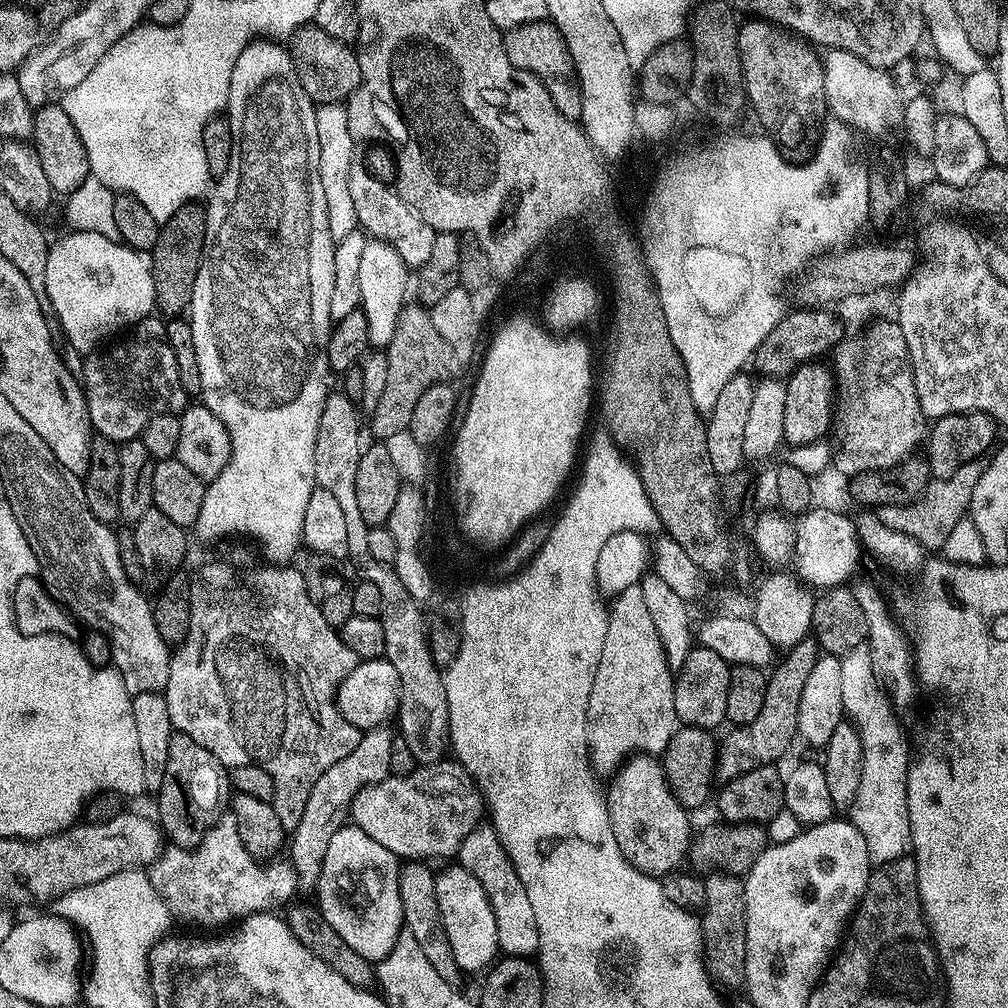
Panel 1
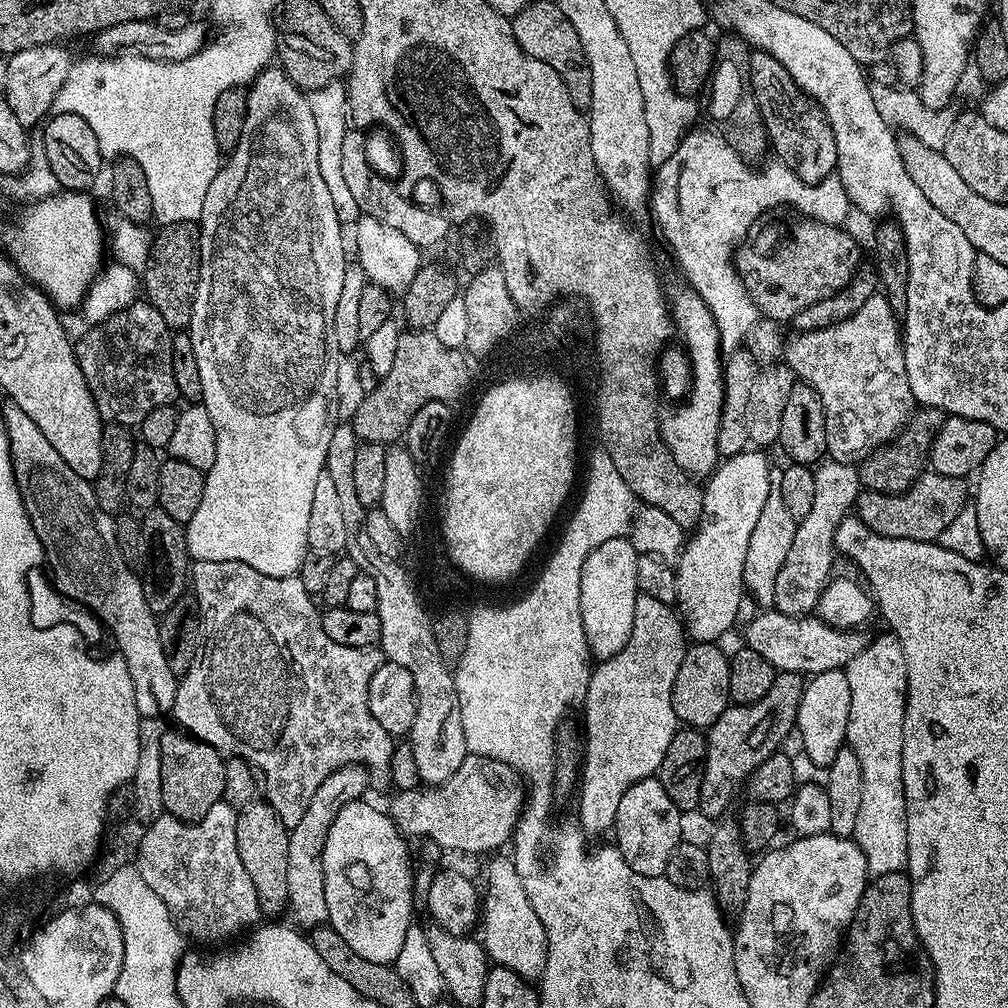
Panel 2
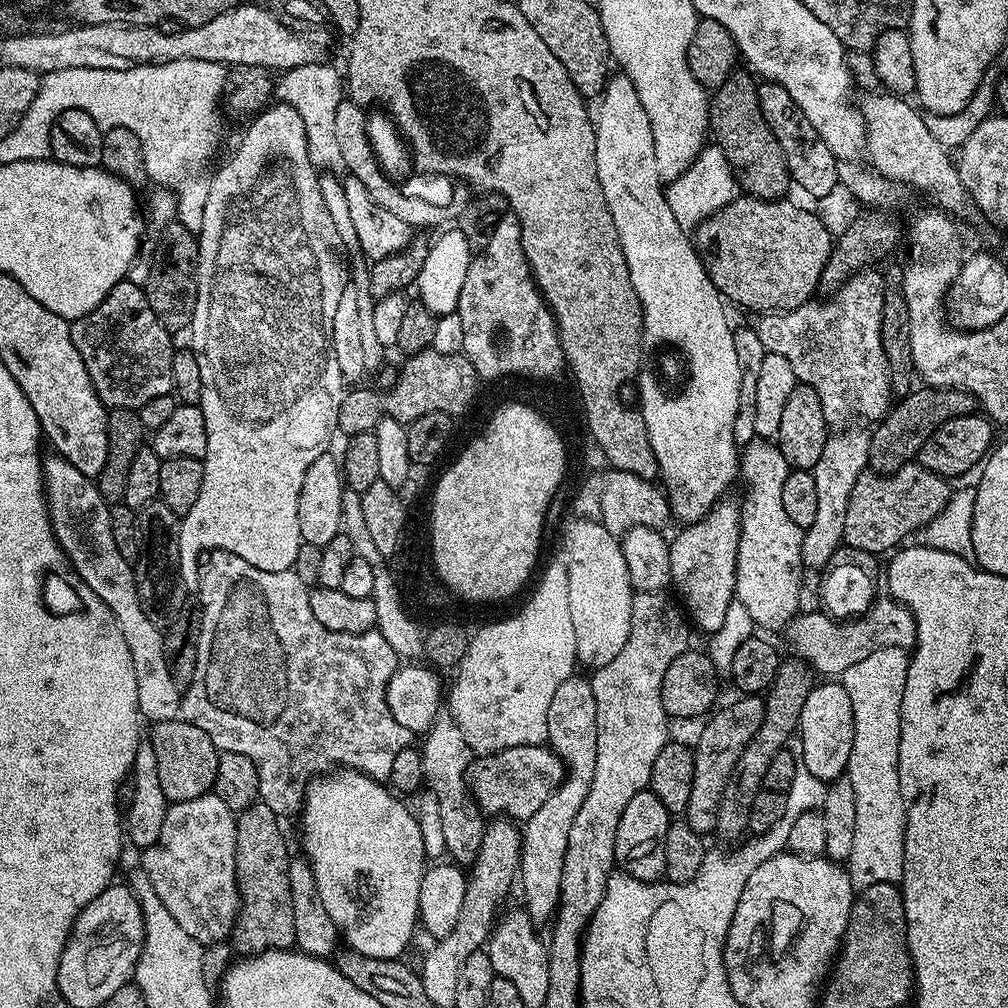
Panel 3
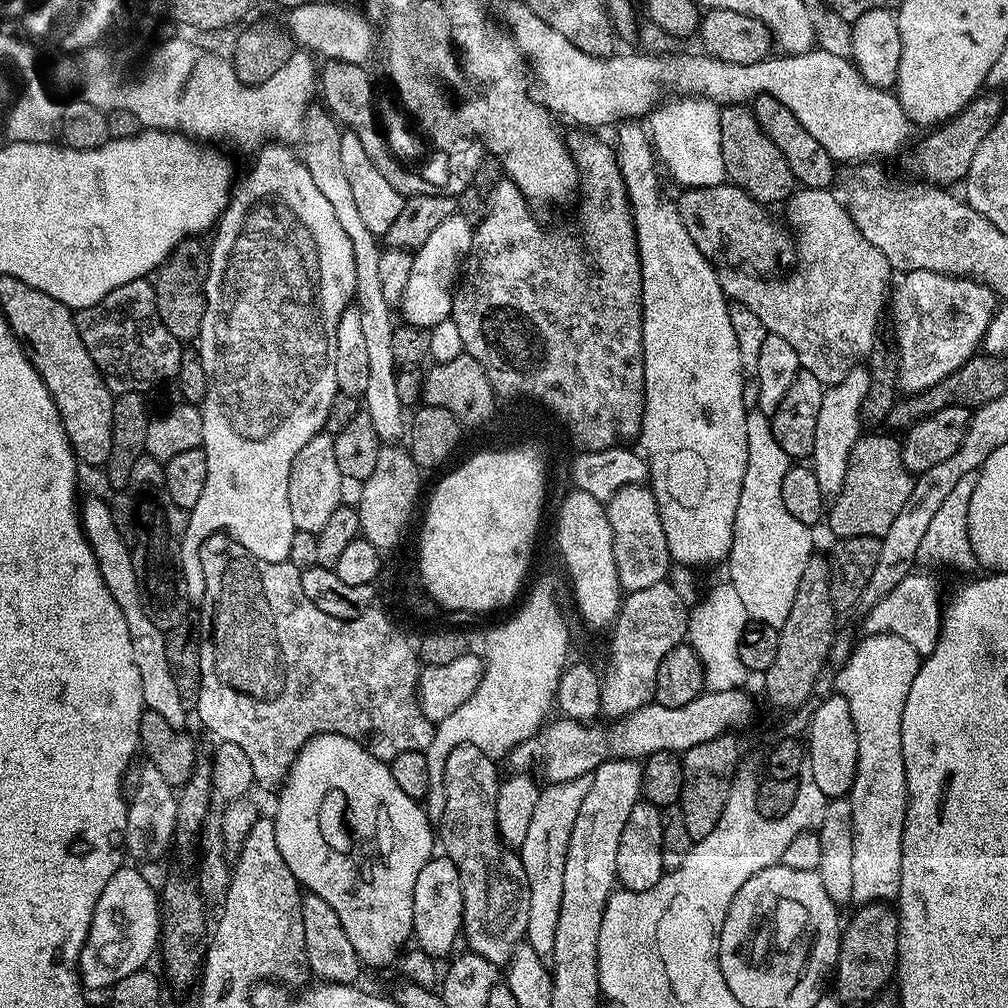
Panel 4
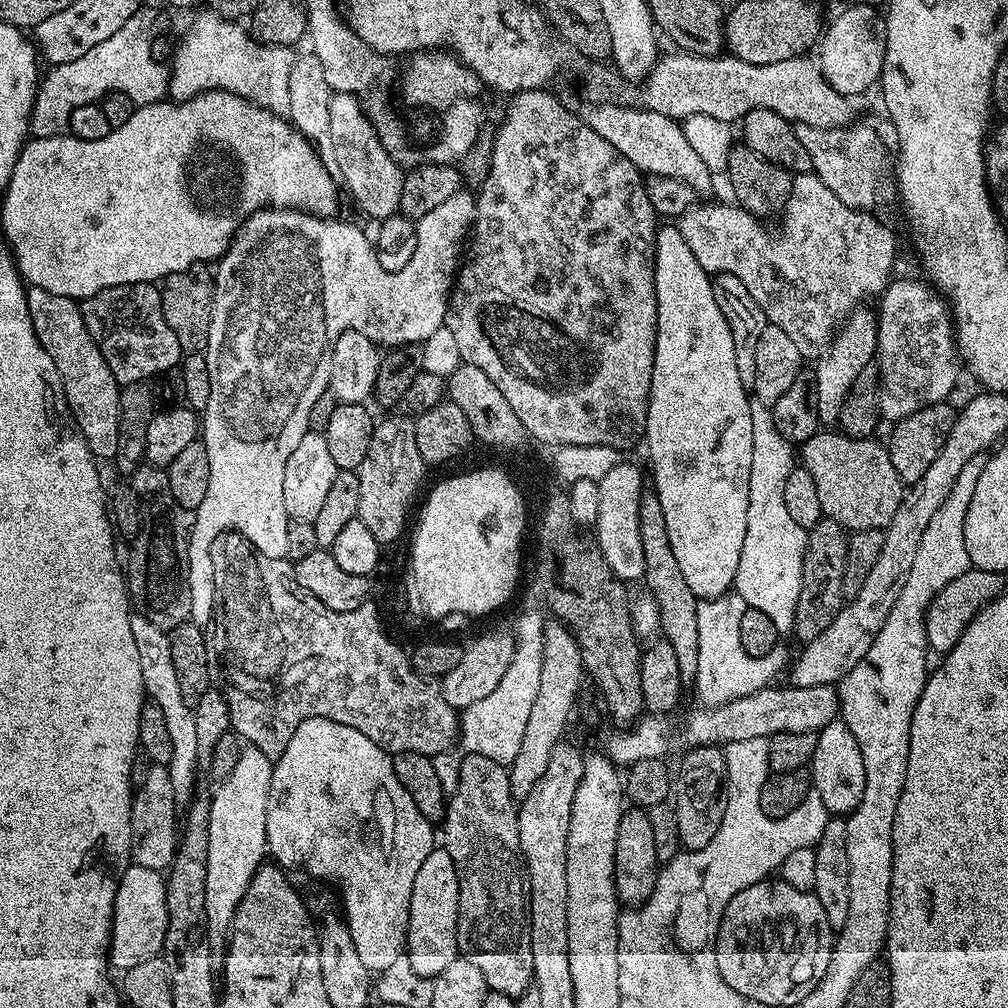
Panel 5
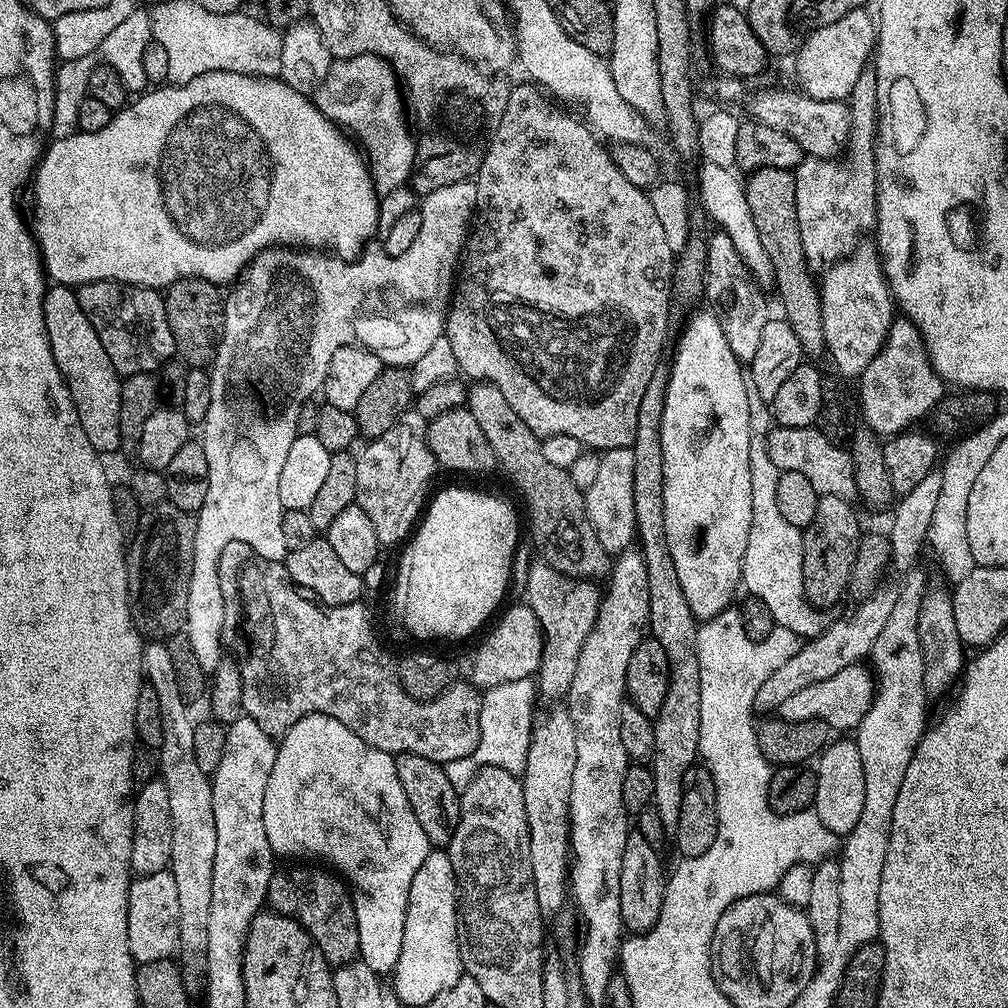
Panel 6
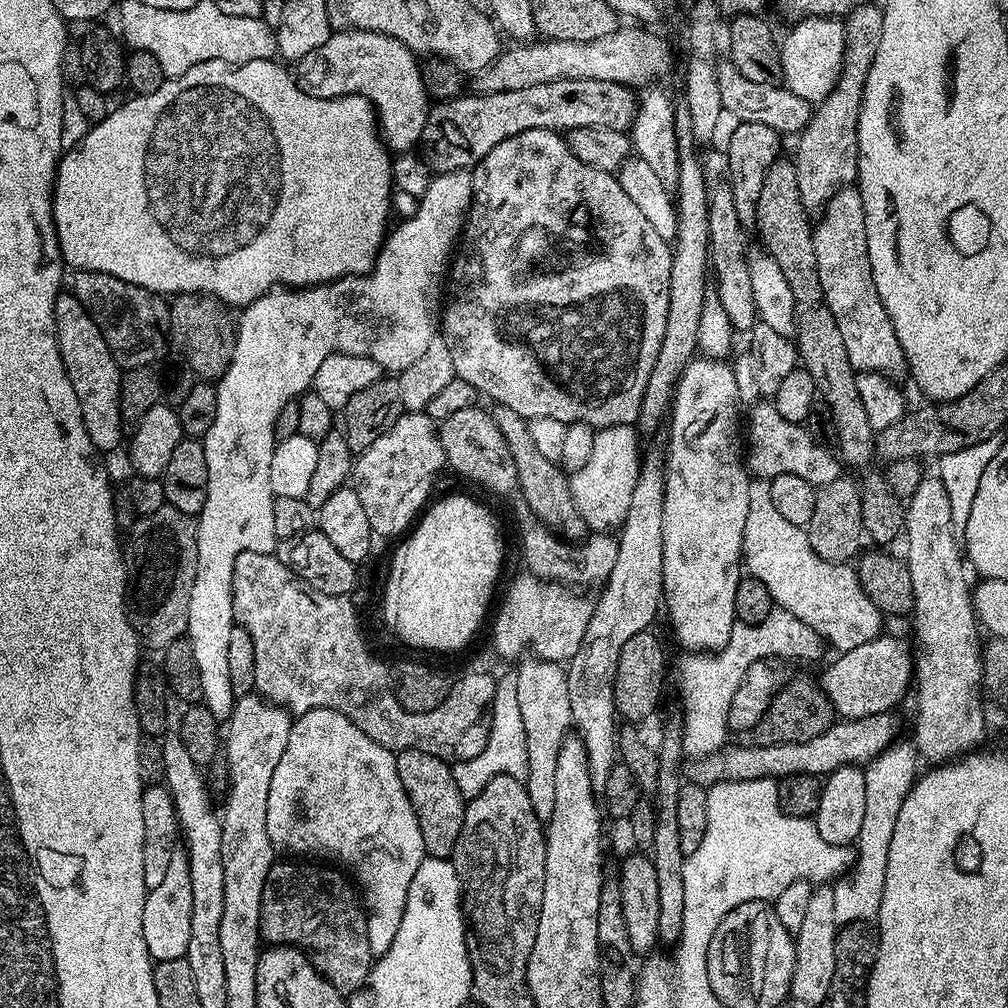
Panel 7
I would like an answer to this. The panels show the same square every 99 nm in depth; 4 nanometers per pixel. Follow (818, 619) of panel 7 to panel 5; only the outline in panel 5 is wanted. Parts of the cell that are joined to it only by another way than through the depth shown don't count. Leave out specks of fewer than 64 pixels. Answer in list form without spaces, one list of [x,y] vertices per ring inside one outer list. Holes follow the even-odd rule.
[[[755,398],[750,399],[750,418],[754,428],[754,450],[750,458],[750,506],[746,514],[746,538],[742,542],[742,558],[738,558],[738,574],[734,591],[743,598],[747,607],[762,610],[774,622],[781,634],[788,634],[796,626],[796,603],[800,597],[800,559],[804,550],[806,529],[790,521],[790,513],[786,510],[784,487],[786,478],[790,478],[792,469],[797,467],[798,460],[794,455],[794,445],[782,434],[778,434],[778,426],[774,426],[771,407]]]

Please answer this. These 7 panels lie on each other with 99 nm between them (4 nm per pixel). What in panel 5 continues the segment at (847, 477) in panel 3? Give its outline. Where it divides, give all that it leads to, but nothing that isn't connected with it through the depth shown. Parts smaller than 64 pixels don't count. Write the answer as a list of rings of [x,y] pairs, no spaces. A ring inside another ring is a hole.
[[[861,306],[849,314],[848,319],[840,325],[832,343],[826,349],[824,364],[815,365],[816,385],[818,386],[818,414],[825,425],[832,426],[840,419],[840,407],[854,386],[854,378],[869,371],[868,363],[873,363],[876,356],[876,318],[877,313]]]

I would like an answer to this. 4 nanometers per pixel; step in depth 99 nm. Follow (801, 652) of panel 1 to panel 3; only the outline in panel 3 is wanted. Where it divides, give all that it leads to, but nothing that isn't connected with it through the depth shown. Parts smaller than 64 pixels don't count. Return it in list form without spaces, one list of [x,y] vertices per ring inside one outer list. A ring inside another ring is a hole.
[[[744,694],[741,697],[741,700],[736,700],[725,708],[717,707],[707,717],[708,725],[701,730],[700,737],[694,743],[694,782],[690,785],[690,800],[682,816],[695,832],[701,834],[717,831],[722,794],[731,781],[732,771],[746,742],[754,738],[755,731],[764,721],[763,699],[756,694]]]

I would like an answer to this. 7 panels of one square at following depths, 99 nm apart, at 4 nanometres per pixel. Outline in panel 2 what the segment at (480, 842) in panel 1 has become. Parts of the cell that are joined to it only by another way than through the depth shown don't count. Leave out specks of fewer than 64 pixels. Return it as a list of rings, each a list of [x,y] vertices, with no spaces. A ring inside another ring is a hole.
[[[496,854],[484,868],[484,880],[488,889],[482,892],[482,943],[493,965],[514,970],[523,980],[539,981],[548,970],[548,929],[534,914],[530,898],[522,886],[516,864],[511,855]],[[504,855],[504,856],[500,856]],[[493,859],[493,860],[492,860]]]

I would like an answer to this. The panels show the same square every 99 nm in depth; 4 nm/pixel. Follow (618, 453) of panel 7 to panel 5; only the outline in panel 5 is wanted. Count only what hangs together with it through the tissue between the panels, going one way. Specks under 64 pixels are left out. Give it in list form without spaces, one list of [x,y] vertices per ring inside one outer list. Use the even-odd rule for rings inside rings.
[[[627,462],[616,464],[614,470],[606,474],[606,478],[598,481],[598,518],[594,525],[594,539],[610,570],[625,582],[643,581],[646,570],[646,558],[642,556],[642,537],[638,530],[638,510],[645,490],[645,473],[643,476],[638,465]]]

